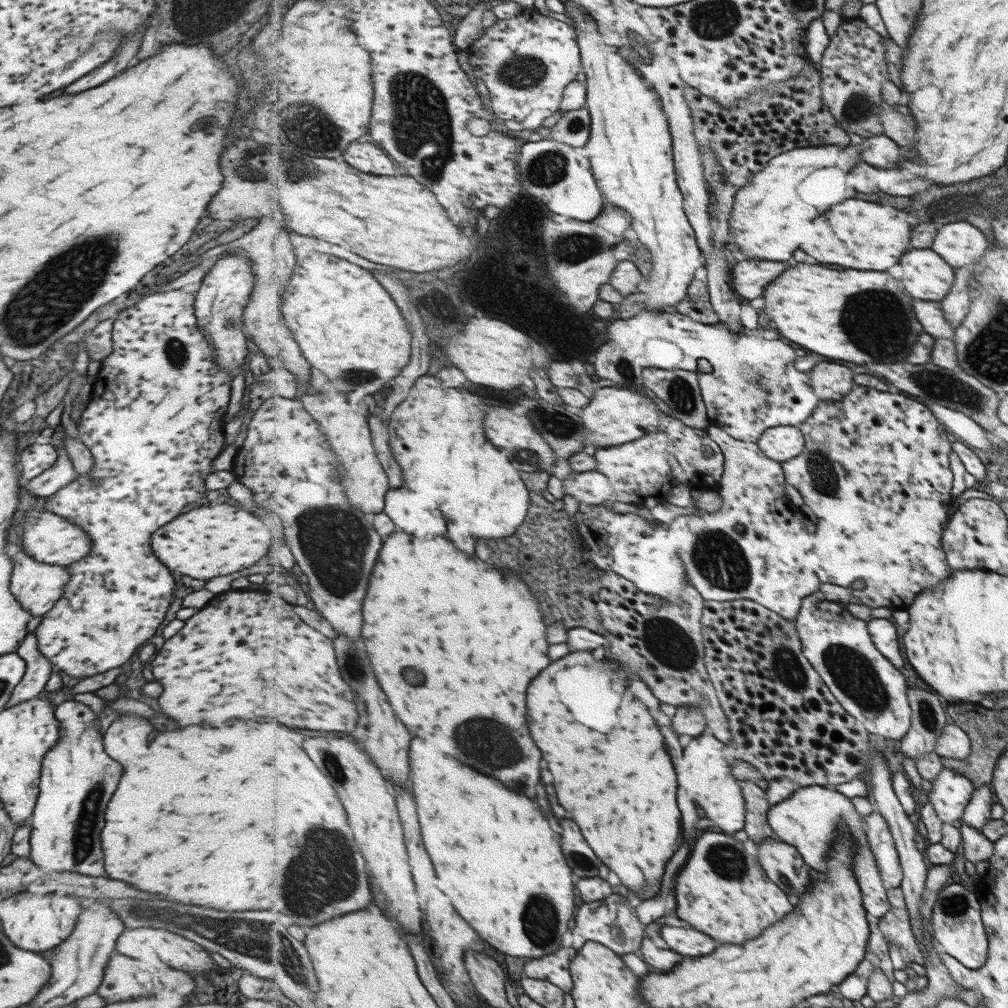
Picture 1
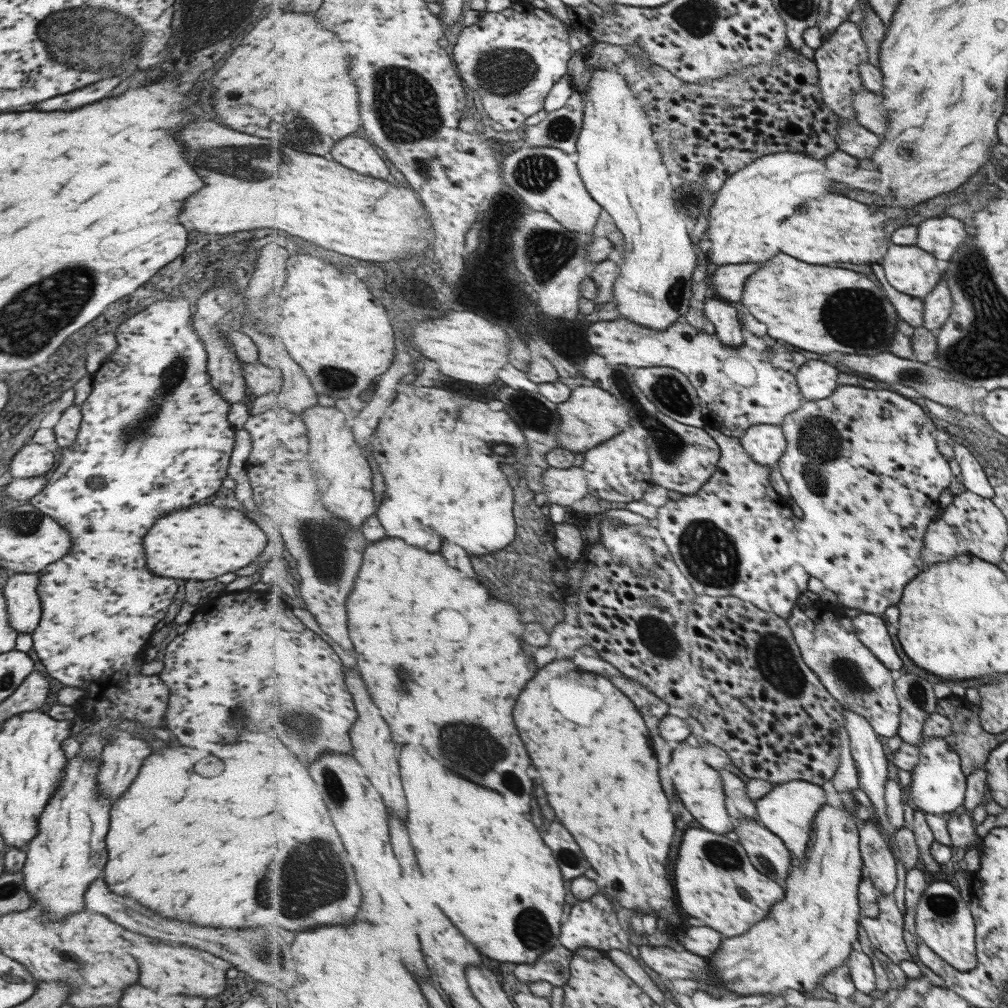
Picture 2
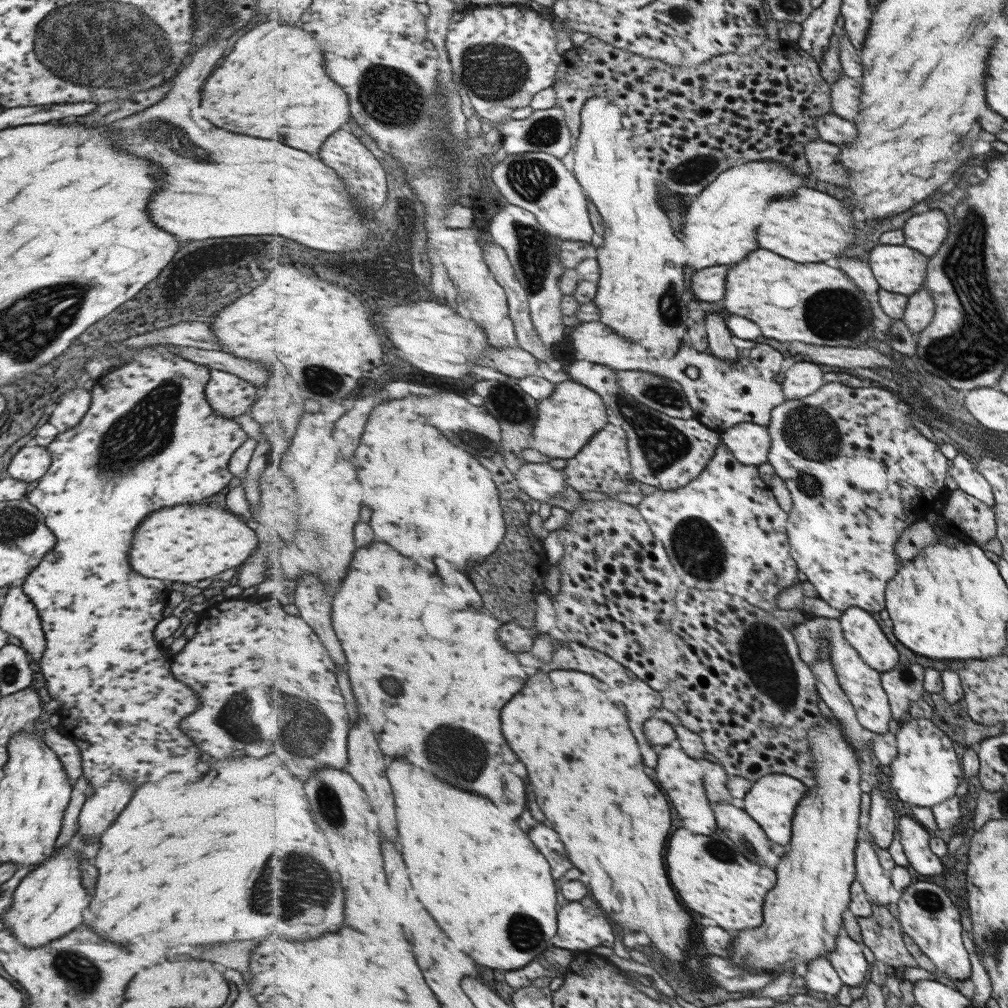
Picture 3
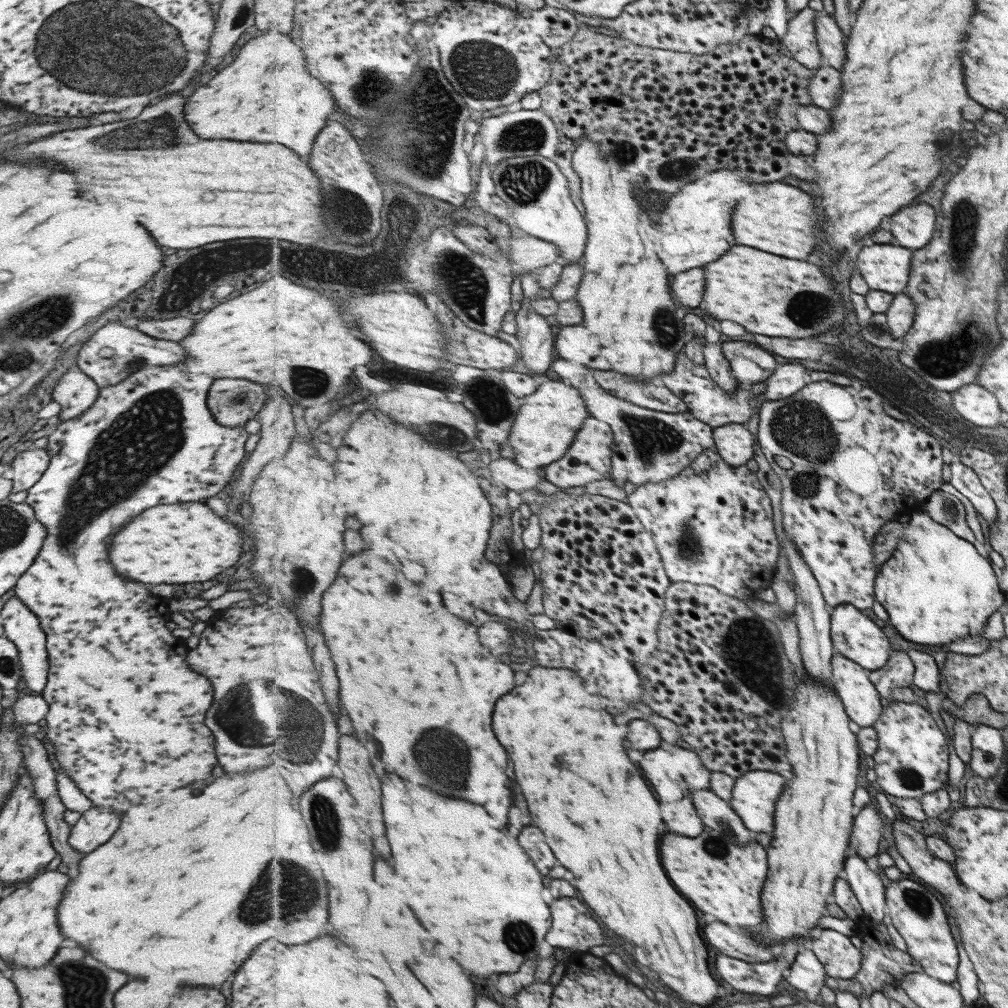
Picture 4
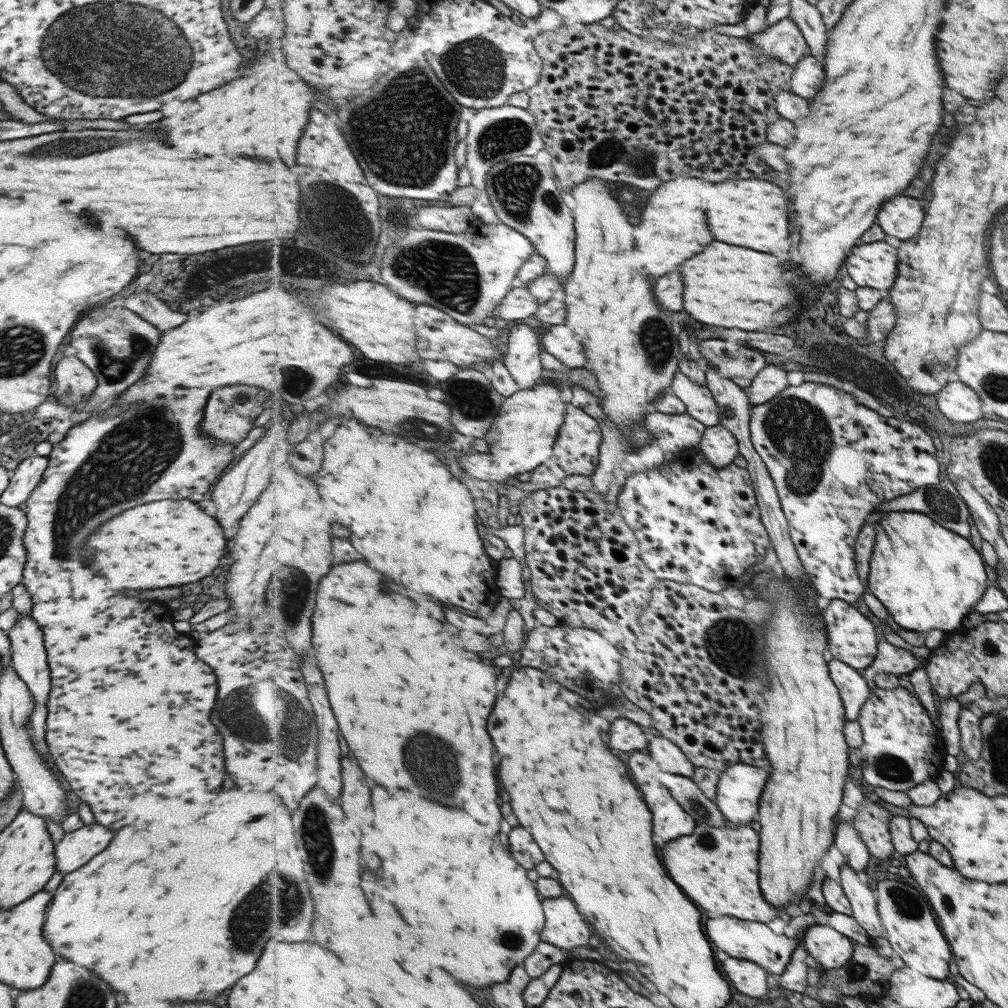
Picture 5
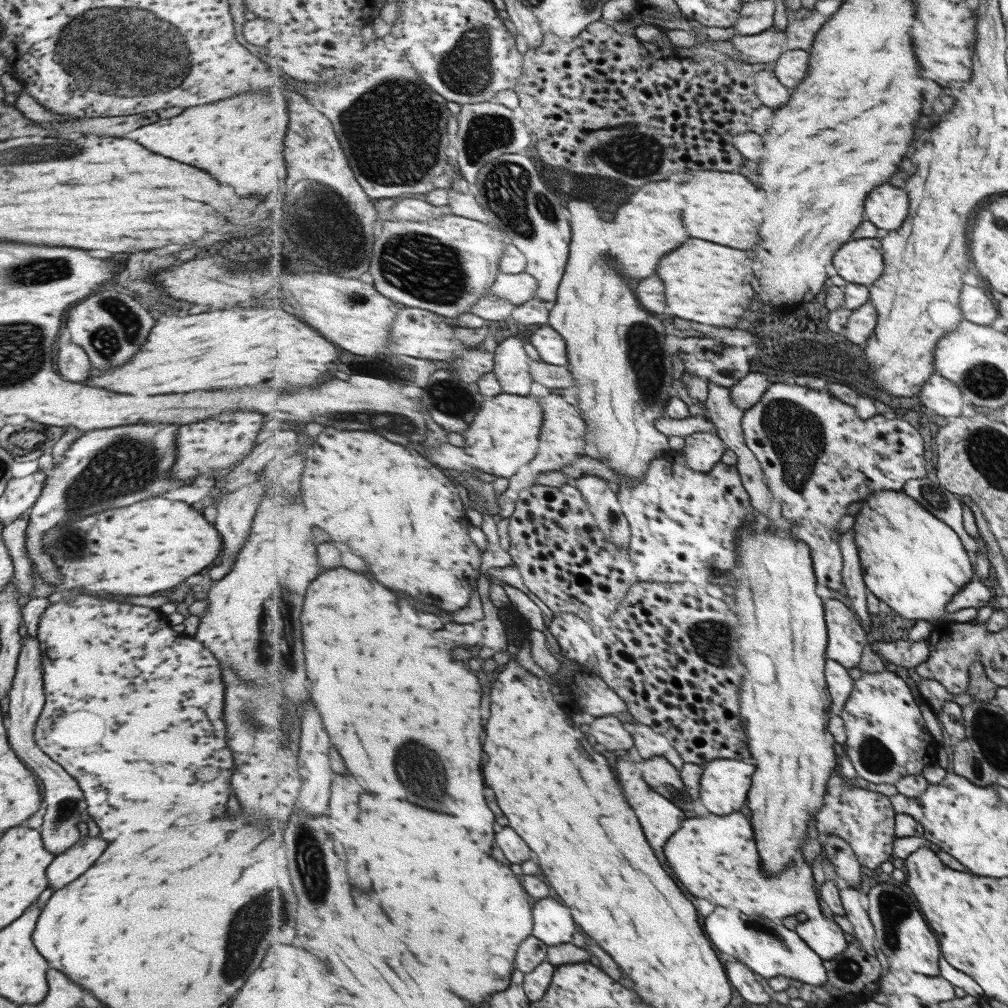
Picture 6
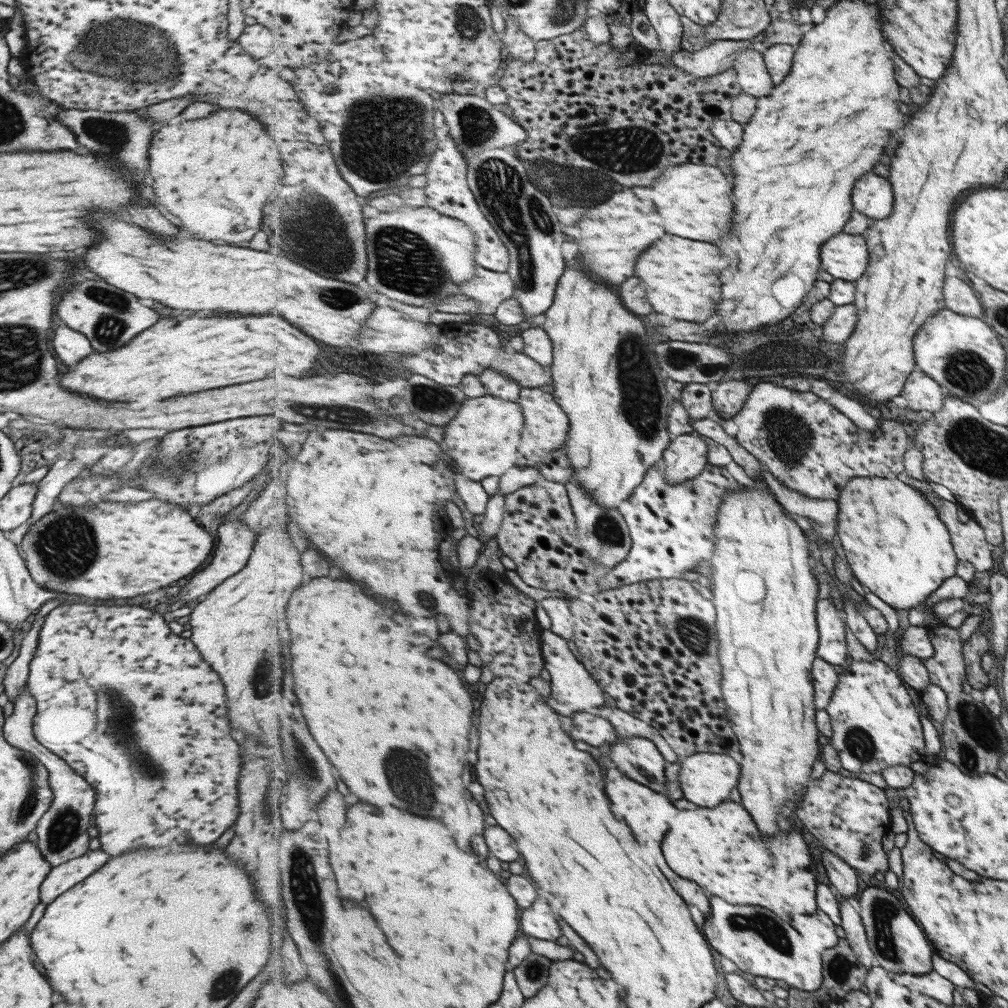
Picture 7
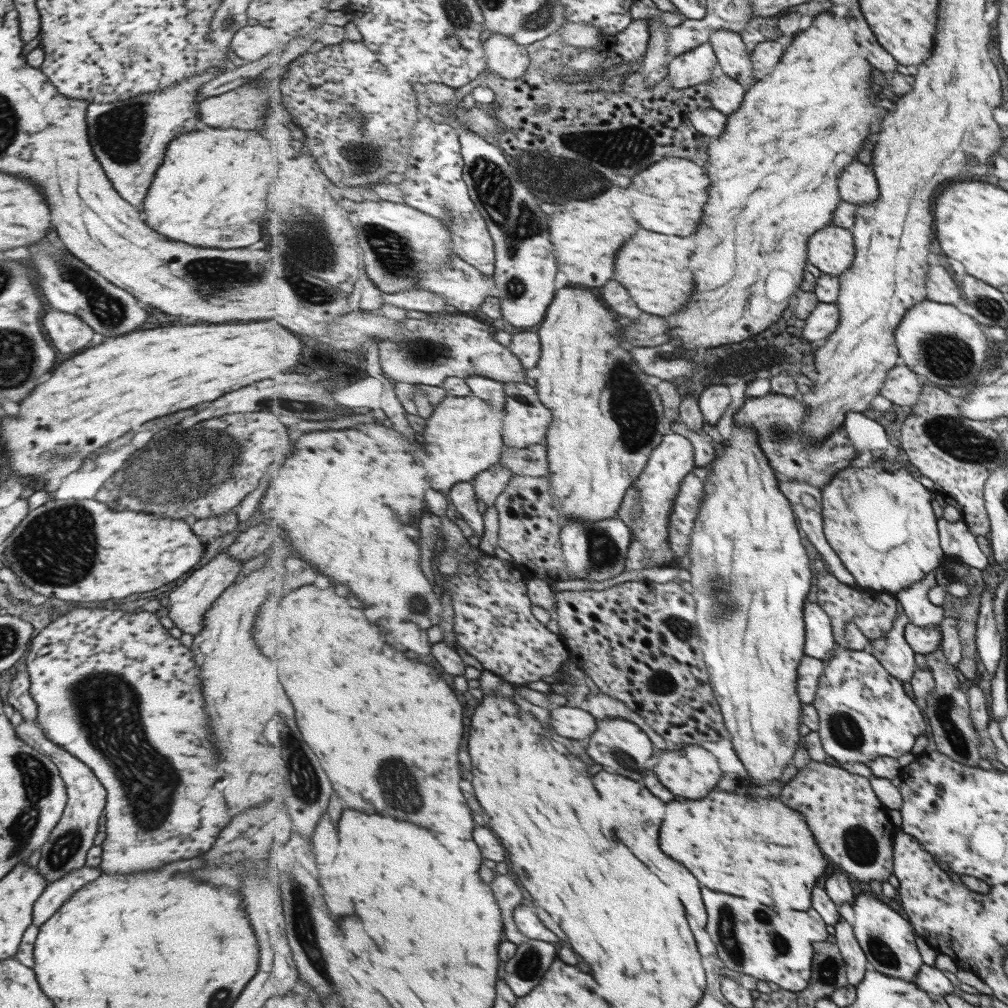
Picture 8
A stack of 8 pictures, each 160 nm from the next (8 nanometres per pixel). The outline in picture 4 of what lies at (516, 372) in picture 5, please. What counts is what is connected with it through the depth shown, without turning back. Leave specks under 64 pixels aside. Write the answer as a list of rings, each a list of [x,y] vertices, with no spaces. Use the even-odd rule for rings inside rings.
[[[525,305],[517,311],[518,334],[520,343],[519,364],[523,371],[543,374],[551,370],[555,362],[556,335],[547,316],[532,311]]]

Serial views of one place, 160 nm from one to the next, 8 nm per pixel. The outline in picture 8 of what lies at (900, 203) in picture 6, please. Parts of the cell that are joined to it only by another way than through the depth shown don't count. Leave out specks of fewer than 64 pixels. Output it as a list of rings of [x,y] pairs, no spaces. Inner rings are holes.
[[[861,161],[853,162],[851,168],[847,168],[847,174],[843,174],[840,192],[842,200],[858,206],[872,204],[882,196],[880,184],[872,166]]]

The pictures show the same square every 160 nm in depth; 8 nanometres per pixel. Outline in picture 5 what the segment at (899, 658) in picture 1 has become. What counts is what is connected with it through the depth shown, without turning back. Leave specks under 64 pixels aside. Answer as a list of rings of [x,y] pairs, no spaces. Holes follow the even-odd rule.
[[[835,599],[823,610],[822,620],[827,629],[830,652],[835,659],[846,662],[860,671],[874,664],[880,642],[875,624],[867,616],[863,616],[857,608],[853,608],[850,602]]]

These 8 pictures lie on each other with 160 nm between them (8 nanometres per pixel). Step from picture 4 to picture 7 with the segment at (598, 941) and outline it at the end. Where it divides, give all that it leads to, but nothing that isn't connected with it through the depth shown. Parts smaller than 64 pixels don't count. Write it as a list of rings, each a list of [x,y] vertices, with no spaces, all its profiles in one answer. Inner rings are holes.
[[[539,898],[521,911],[522,934],[544,941],[559,940],[563,936],[561,924],[547,898]]]

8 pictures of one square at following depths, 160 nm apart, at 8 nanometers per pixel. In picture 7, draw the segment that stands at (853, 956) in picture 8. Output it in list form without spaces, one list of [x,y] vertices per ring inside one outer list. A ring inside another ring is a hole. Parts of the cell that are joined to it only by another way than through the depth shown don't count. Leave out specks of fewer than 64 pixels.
[[[842,898],[840,902],[842,912],[842,928],[845,938],[849,941],[859,962],[869,970],[876,965],[876,956],[870,947],[867,929],[860,915],[859,907],[852,899]]]

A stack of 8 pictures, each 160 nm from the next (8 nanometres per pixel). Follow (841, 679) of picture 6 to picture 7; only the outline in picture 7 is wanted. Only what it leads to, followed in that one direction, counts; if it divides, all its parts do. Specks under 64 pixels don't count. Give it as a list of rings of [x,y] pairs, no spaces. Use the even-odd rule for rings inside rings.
[[[818,658],[814,662],[814,685],[816,690],[816,706],[818,710],[826,709],[830,706],[834,693],[840,681],[840,668]]]

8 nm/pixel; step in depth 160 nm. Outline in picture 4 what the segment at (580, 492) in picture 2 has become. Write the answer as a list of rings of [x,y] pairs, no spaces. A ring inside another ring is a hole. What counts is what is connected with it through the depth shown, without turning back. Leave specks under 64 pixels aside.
[[[499,457],[498,459],[492,460],[491,464],[489,464],[489,468],[491,468],[491,472],[485,472],[489,473],[492,477],[493,484],[496,485],[504,485],[509,491],[515,491],[518,494],[521,494],[521,492],[525,492],[525,490],[536,490],[537,486],[543,482],[543,478],[547,478],[547,476],[543,477],[541,476],[541,467],[531,467],[527,468],[524,465],[520,465],[515,458],[509,459],[509,458],[502,458]]]

